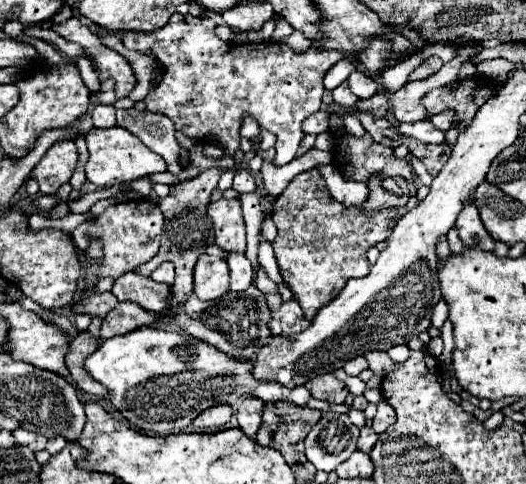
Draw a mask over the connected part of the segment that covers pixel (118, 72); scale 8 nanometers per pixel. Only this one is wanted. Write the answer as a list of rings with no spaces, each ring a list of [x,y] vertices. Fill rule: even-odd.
[[[69,18],[67,22],[63,22],[59,26],[53,26],[53,30],[59,36],[63,36],[65,40],[79,42],[83,48],[87,48],[93,54],[95,66],[97,66],[95,72],[101,80],[101,92],[91,96],[93,104],[101,104],[101,102],[113,104],[115,100],[129,96],[129,92],[137,84],[137,78],[135,78],[135,72],[131,70],[129,62],[121,54],[107,48],[77,18]]]

